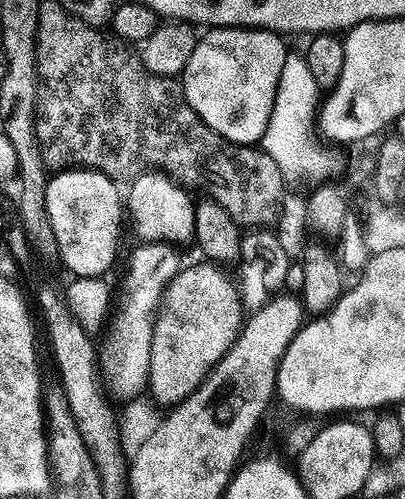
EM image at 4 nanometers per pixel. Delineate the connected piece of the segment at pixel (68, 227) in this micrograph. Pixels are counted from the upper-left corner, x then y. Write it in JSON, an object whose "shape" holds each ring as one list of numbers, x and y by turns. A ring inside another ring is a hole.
{"shape":[[60,169,47,180,46,213,57,241,58,259,72,270,73,276,103,276,116,259,120,219,122,223,122,191,116,187,113,179,89,169]]}

